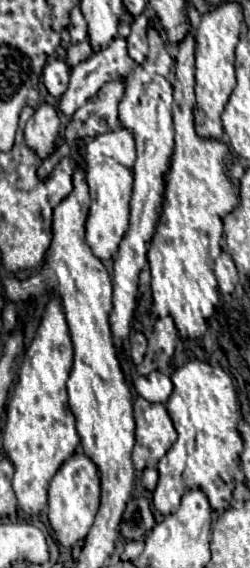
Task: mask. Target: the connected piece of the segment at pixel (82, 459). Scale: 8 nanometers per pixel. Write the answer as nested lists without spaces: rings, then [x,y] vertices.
[[[75,452],[53,476],[49,484],[49,524],[57,534],[57,542],[61,546],[73,546],[93,526],[95,514],[99,510],[101,496],[101,476],[95,462],[83,452]]]

